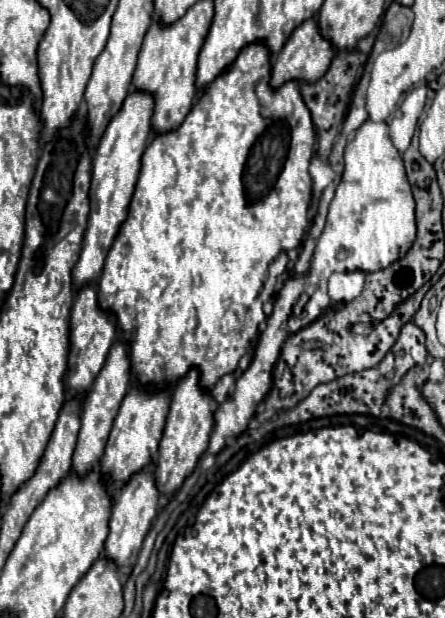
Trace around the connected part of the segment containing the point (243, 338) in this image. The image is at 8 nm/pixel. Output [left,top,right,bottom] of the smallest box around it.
[98,43,314,391]

